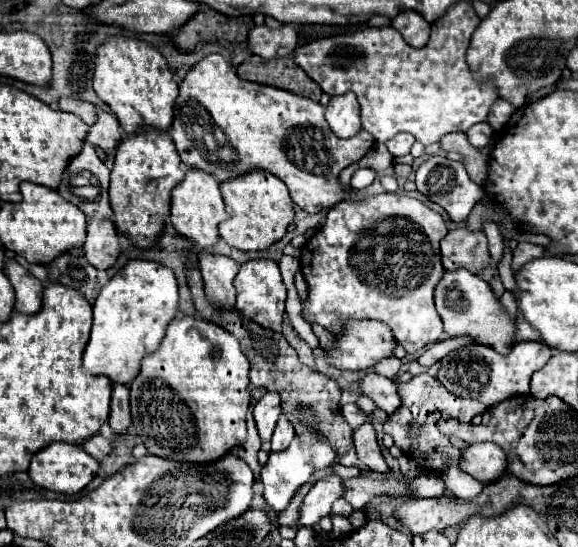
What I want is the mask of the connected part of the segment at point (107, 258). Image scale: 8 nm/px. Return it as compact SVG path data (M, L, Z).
M89 219L87 225L87 241L85 241L85 259L95 267L107 271L115 265L121 245L117 239L117 229L111 221L95 221Z

